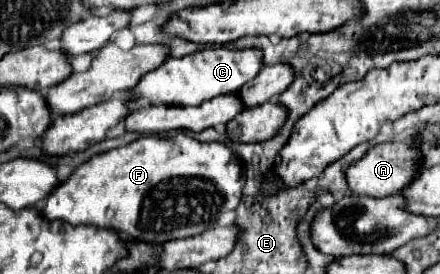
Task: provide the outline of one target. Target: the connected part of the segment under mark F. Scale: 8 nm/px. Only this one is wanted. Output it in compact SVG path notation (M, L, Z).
M183 132L171 138L141 136L127 146L97 154L81 164L63 184L59 184L59 188L49 194L43 214L49 220L65 220L69 224L93 224L99 228L113 226L113 230L125 236L129 234L137 240L163 246L165 242L197 236L213 228L223 212L237 208L243 186L243 164L223 142L199 142Z

